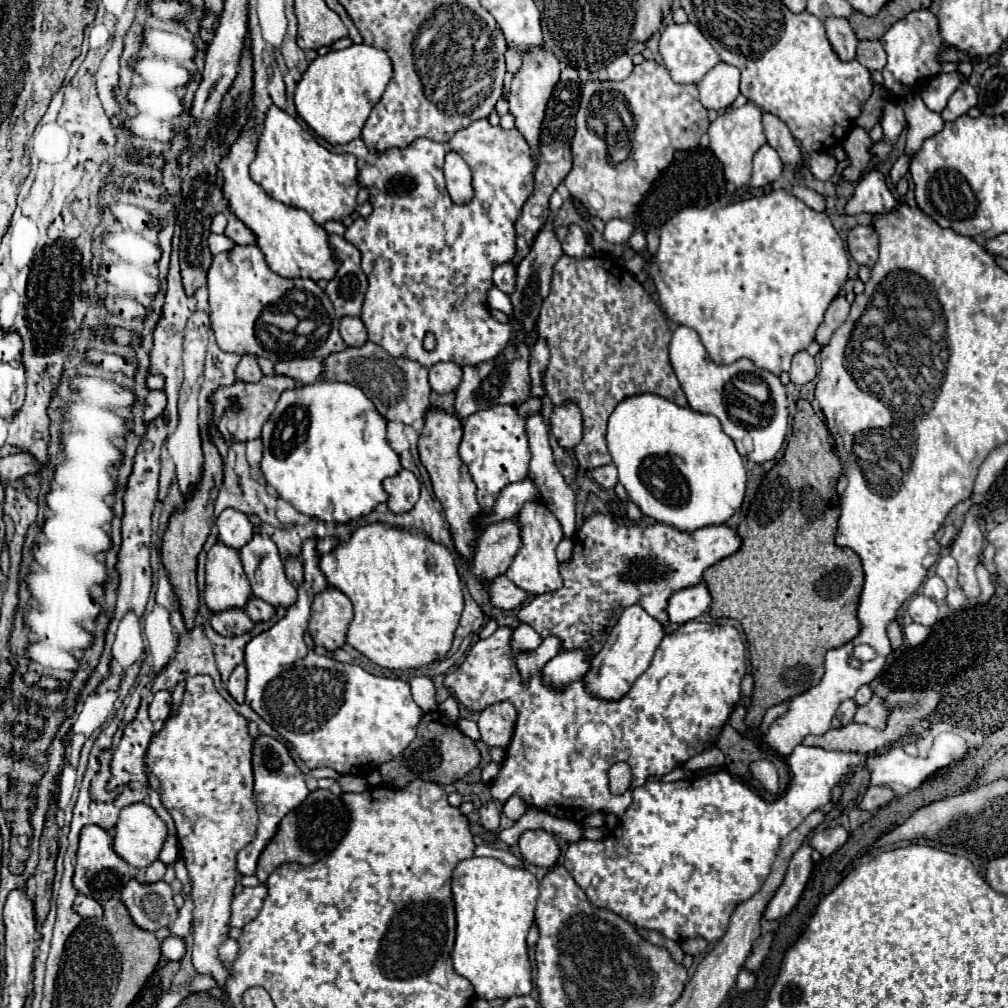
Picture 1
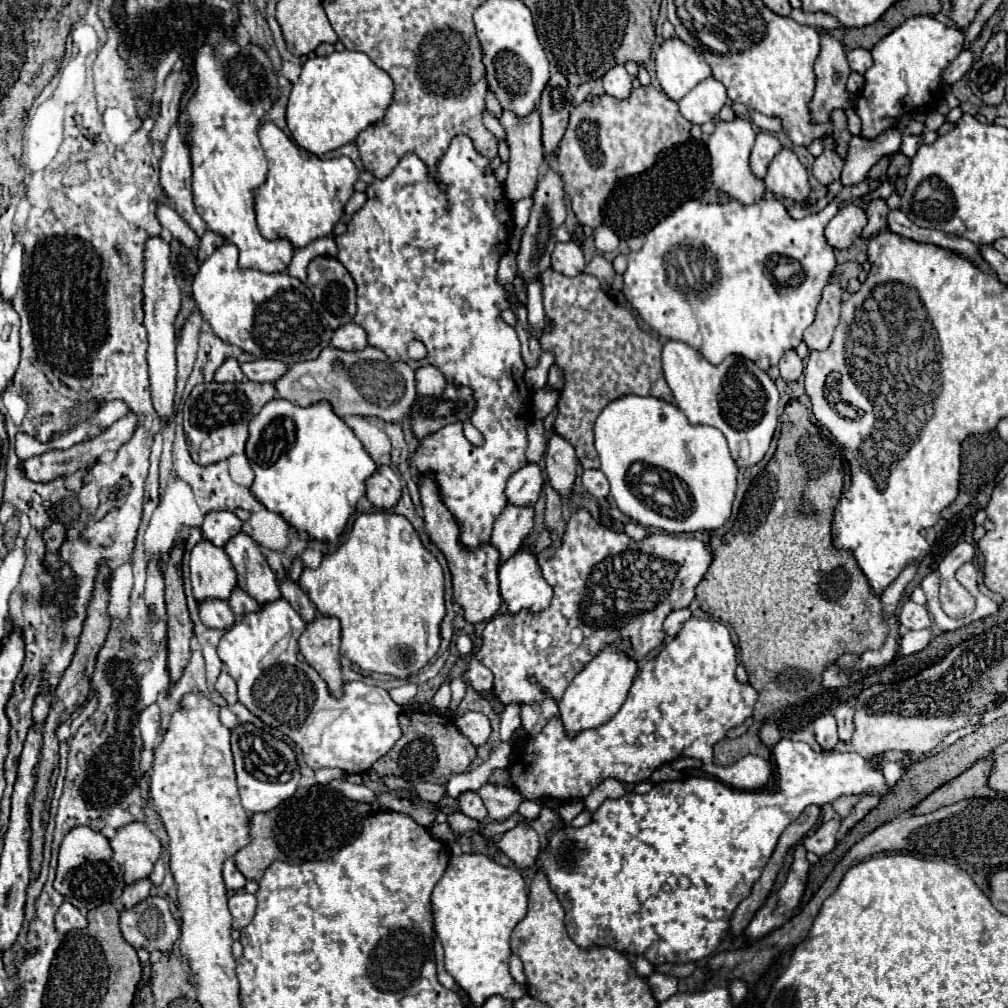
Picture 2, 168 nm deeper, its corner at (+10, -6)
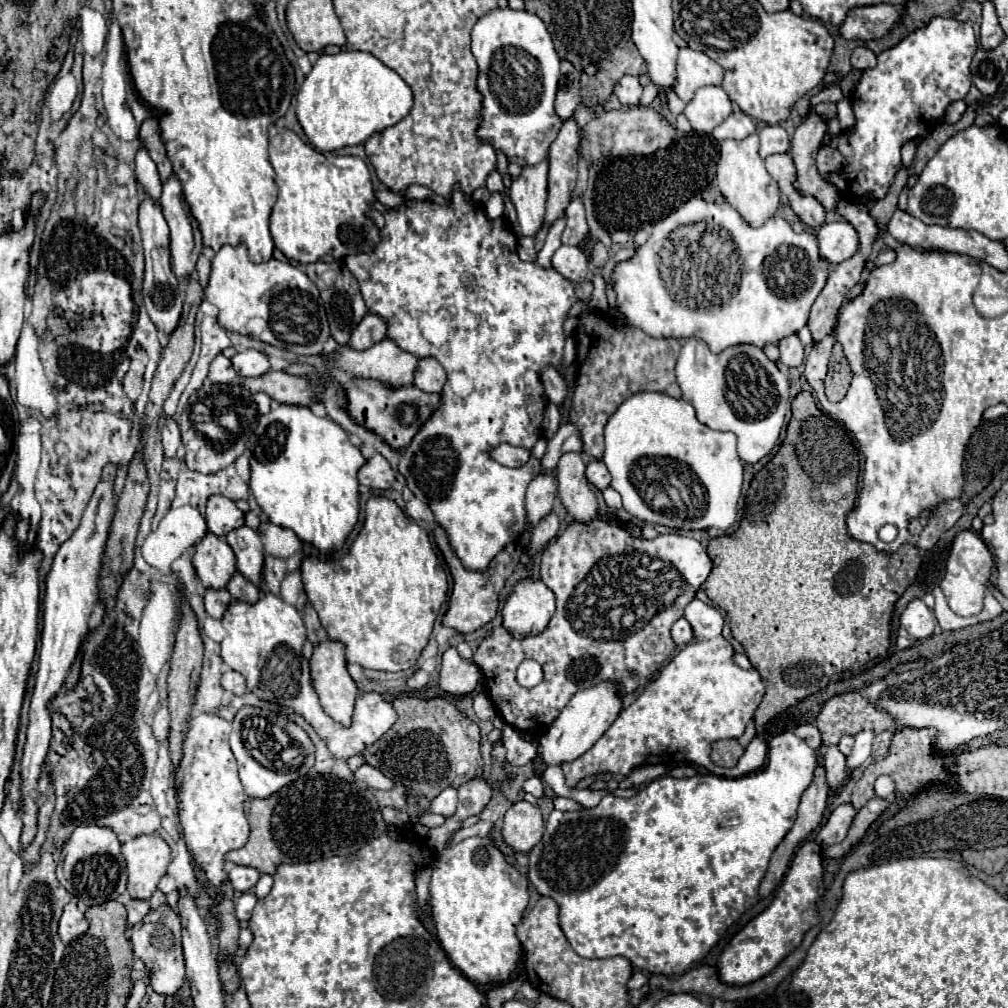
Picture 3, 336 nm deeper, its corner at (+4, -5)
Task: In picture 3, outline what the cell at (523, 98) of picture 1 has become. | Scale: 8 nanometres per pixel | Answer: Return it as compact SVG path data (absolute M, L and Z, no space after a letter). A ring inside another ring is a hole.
M547 158L535 166L523 166L509 188L509 198L517 210L517 236L535 236L541 230L547 200L547 166Z

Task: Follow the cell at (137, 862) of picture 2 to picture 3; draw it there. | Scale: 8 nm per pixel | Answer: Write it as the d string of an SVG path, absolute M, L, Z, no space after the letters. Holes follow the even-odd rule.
M141 834L121 846L127 860L127 890L131 898L151 898L171 862L169 844L161 836Z

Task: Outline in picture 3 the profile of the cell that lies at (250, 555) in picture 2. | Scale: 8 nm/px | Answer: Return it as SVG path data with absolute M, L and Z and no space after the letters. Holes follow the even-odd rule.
M237 528L227 534L227 544L233 548L237 556L237 570L255 586L263 582L261 574L265 568L265 554L263 554L263 542L257 530L253 528Z

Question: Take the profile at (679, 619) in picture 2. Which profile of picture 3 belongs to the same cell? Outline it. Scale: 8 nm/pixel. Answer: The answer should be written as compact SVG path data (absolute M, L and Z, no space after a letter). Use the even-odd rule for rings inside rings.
M679 618L673 624L671 634L673 634L673 640L675 640L677 646L683 646L683 644L687 644L687 642L693 640L693 630L691 630L691 626L689 626L689 622L685 618Z

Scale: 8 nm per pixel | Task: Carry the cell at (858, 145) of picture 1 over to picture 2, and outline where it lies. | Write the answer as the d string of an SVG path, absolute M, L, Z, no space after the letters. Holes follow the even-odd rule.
M827 137L825 139L825 151L819 157L815 157L815 161L813 161L813 175L819 183L829 185L835 179L839 179L841 169L843 169L843 159L835 153L833 139Z

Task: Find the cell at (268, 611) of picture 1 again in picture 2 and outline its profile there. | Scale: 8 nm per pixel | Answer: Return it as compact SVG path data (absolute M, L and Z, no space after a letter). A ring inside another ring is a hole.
M237 587L231 591L229 605L231 605L231 611L233 611L237 617L241 617L241 615L245 615L245 613L253 613L253 611L259 609L259 603L257 603L253 597L249 597L245 591L237 589Z

